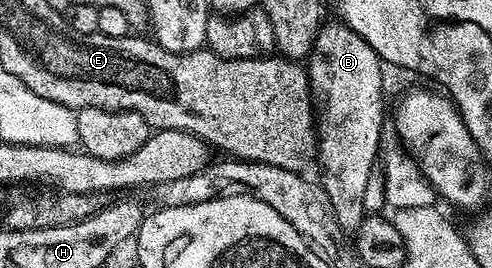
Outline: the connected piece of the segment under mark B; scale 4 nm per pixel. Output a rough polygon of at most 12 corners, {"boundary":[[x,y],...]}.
{"boundary":[[341,20],[308,59],[316,162],[354,236],[382,146],[384,63]]}

